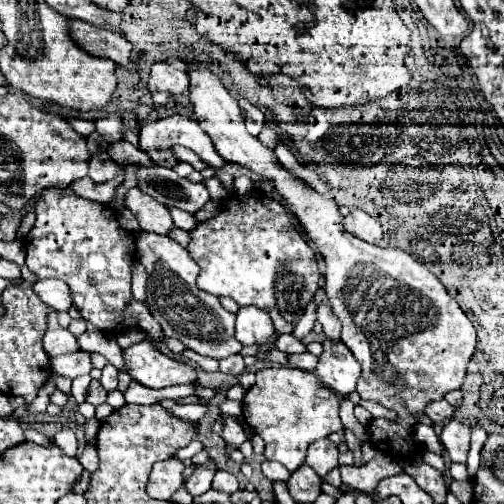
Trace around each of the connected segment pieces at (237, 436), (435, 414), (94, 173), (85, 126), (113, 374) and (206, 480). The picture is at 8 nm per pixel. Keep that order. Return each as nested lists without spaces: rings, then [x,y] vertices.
[[[222,413],[220,417],[222,417],[222,421],[224,421],[224,435],[222,435],[224,441],[226,441],[226,443],[232,443],[232,445],[236,445],[236,447],[242,445],[242,443],[246,441],[246,435],[244,435],[238,419],[236,419],[234,415],[226,415],[226,413]]]
[[[434,401],[434,403],[426,405],[426,415],[434,423],[440,423],[444,419],[452,419],[454,417],[454,409],[452,409],[452,405],[448,401]]]
[[[100,153],[100,155],[92,155],[92,159],[90,159],[88,177],[94,183],[104,183],[104,181],[114,179],[120,171],[124,171],[124,165],[118,165],[106,153]]]
[[[68,118],[67,121],[71,124],[72,128],[84,137],[89,136],[95,131],[95,125],[90,120],[83,120],[80,118]]]
[[[106,365],[106,367],[102,369],[102,379],[100,379],[100,383],[102,383],[102,387],[104,387],[106,391],[114,391],[116,385],[118,385],[118,369],[116,369],[114,365]]]
[[[208,459],[208,461],[204,461],[202,465],[198,465],[198,471],[194,471],[192,477],[186,481],[188,491],[190,491],[192,495],[202,495],[202,493],[206,493],[206,491],[210,489],[210,485],[212,485],[212,477],[214,477],[216,469],[218,469],[218,467],[216,467],[216,461],[214,461],[214,459]]]

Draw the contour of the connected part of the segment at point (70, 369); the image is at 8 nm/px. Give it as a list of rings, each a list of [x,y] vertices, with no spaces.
[[[78,349],[76,353],[68,353],[68,355],[60,355],[52,359],[52,371],[64,377],[78,377],[78,375],[86,375],[94,369],[92,359],[90,359],[90,351],[82,351]]]

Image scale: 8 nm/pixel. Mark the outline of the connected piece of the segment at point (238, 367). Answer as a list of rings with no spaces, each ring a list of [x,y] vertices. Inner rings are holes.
[[[230,355],[230,357],[222,359],[220,361],[220,371],[222,373],[228,373],[228,375],[234,375],[234,377],[238,377],[240,373],[244,373],[246,371],[246,365],[244,365],[242,355]]]

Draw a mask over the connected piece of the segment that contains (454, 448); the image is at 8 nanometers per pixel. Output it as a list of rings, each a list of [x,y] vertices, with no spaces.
[[[452,419],[444,425],[440,433],[440,441],[448,451],[448,457],[456,463],[466,463],[470,451],[470,427]]]

